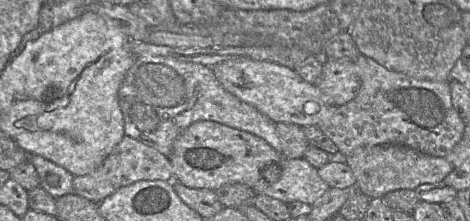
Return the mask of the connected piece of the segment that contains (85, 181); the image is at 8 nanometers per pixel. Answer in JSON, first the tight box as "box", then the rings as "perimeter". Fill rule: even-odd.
{"box":[73,135,173,204],"perimeter":[[[125,135],[94,172],[85,176],[74,176],[73,194],[99,204],[119,188],[142,180],[173,181],[170,159],[144,143]]]}

